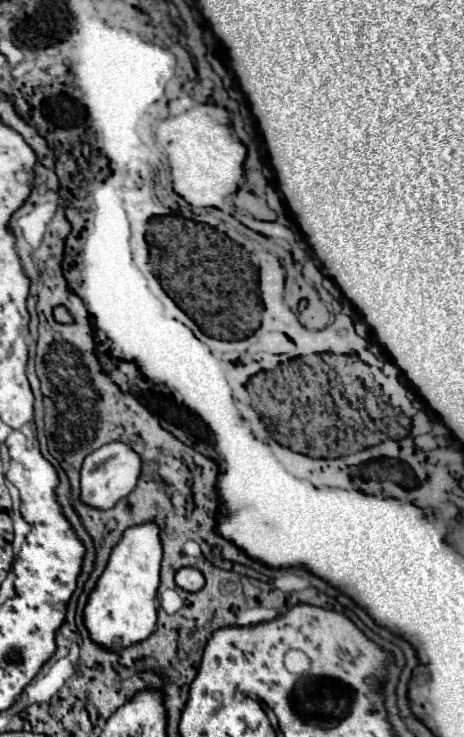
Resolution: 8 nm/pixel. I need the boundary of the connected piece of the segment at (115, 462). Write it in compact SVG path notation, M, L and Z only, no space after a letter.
M110 442L94 450L86 456L80 470L80 502L100 510L112 508L120 498L128 496L134 490L140 476L140 464L140 456L122 442Z

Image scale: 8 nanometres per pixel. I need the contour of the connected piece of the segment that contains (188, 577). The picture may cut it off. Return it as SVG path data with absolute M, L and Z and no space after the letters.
M180 568L174 578L176 586L186 592L198 592L204 586L204 576L196 568Z

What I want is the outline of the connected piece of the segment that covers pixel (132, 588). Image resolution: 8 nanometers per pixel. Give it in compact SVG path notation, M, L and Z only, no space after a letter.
M140 524L124 532L84 606L84 626L92 642L116 652L146 640L156 630L156 590L160 584L160 562L162 544L156 524Z

